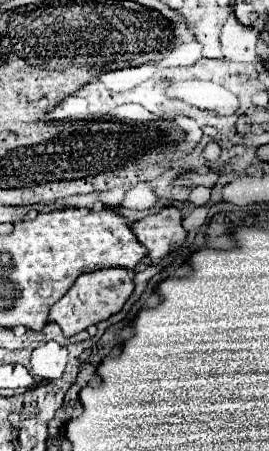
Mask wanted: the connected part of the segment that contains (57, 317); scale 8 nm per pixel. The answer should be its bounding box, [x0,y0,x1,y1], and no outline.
[49,269,135,337]

